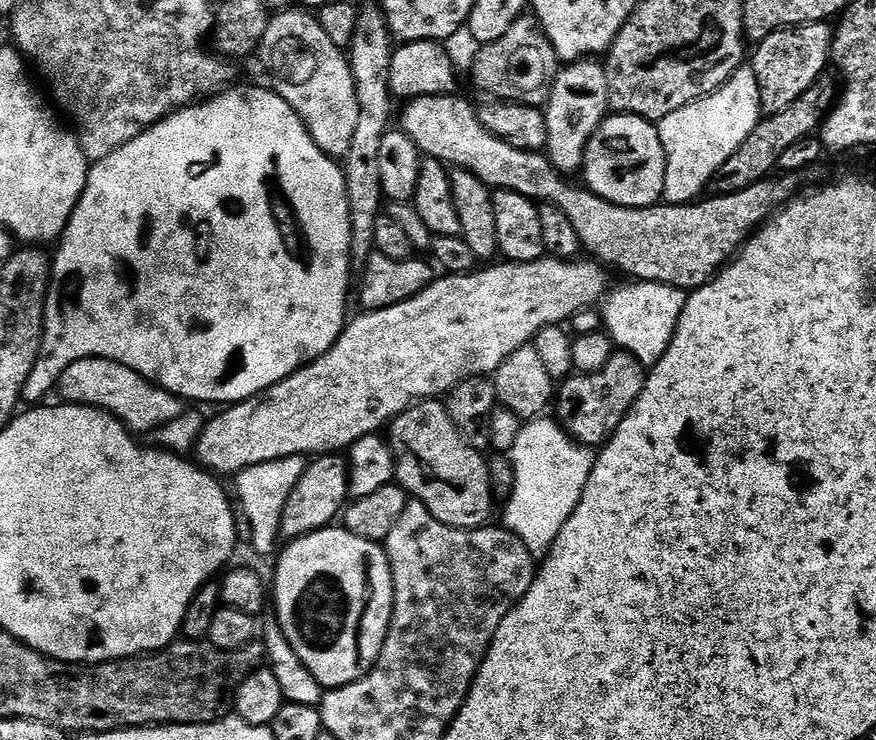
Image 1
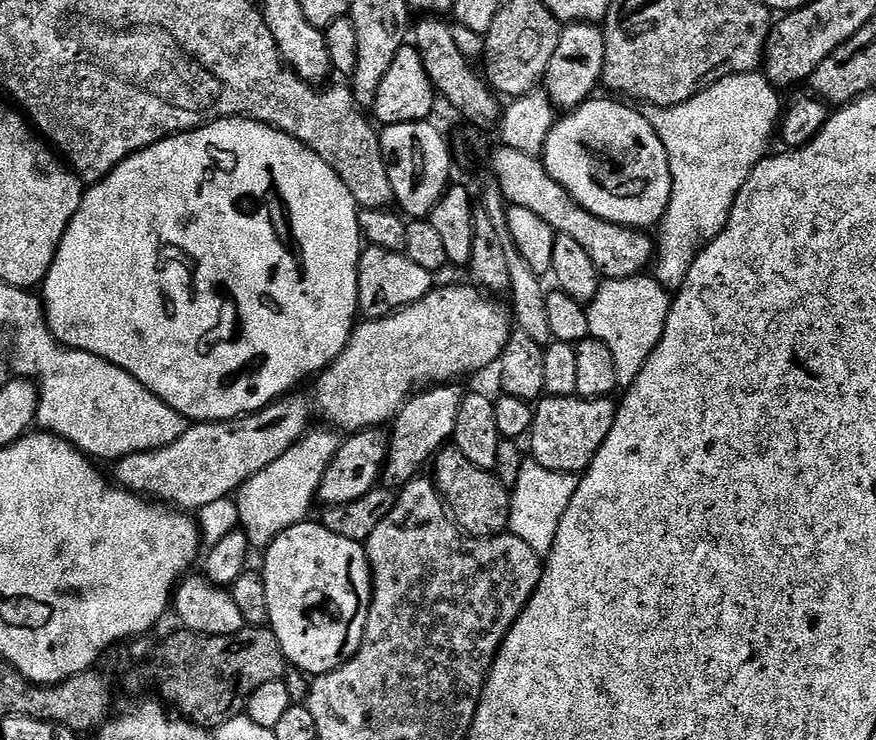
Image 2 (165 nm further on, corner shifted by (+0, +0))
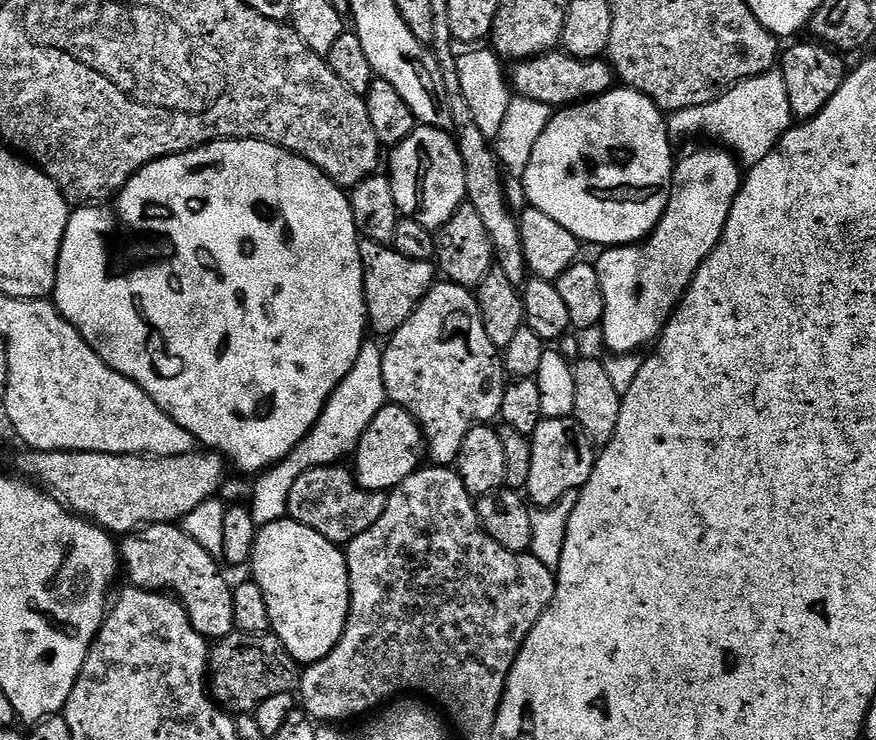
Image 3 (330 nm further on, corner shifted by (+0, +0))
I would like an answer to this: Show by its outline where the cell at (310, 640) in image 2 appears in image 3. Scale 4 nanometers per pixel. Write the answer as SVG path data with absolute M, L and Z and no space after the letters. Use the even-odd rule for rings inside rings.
M283 518L256 533L250 561L251 579L266 598L271 631L286 646L296 663L307 666L326 658L342 638L350 610L350 578L345 549L302 526Z

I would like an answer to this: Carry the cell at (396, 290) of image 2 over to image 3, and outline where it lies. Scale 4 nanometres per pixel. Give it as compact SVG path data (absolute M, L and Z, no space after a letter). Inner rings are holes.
M360 240L360 257L364 267L364 305L368 311L368 324L380 338L387 338L414 314L426 294L438 280L438 268L431 260L406 258L386 244Z

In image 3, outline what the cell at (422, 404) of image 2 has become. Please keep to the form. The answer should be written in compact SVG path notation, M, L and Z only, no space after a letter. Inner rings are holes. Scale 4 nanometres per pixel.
M451 282L433 284L414 314L410 314L410 318L406 318L406 322L387 337L383 345L382 375L387 399L407 410L419 422L424 433L427 459L436 466L455 465L458 450L462 450L468 431L476 424L495 421L502 410L506 387L503 359L498 355L494 342L490 342L486 326L482 326L482 314L475 295Z

